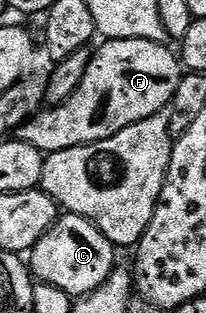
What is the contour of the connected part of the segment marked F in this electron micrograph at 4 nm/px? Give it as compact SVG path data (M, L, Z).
M141 39L101 42L78 89L63 103L41 110L20 128L18 135L45 153L97 143L151 115L159 115L172 102L182 78L182 63L171 46Z

